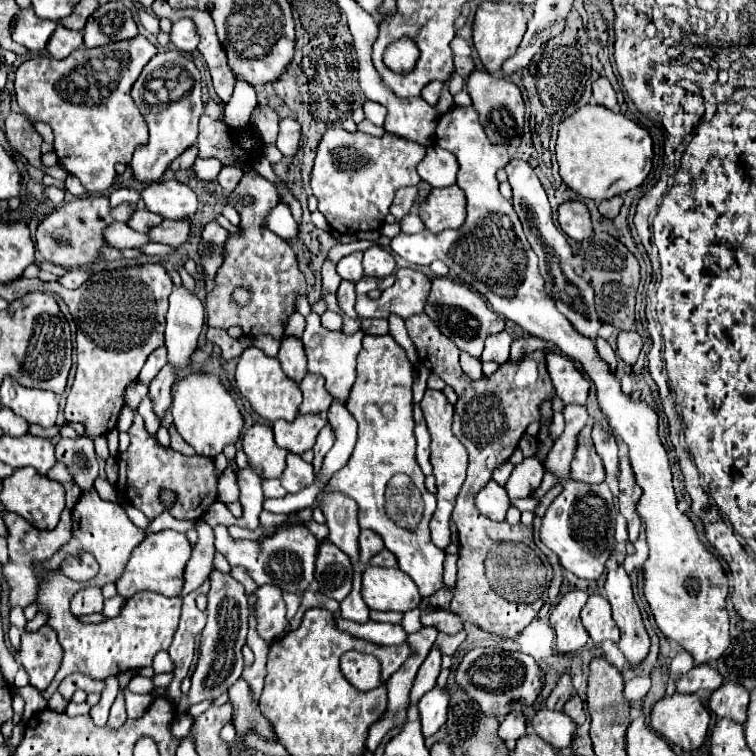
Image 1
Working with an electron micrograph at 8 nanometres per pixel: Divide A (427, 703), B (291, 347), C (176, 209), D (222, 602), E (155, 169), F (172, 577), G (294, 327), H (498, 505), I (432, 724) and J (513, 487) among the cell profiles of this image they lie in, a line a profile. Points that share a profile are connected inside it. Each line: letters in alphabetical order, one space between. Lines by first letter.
A I
B
C
D
E
F
G
H
J

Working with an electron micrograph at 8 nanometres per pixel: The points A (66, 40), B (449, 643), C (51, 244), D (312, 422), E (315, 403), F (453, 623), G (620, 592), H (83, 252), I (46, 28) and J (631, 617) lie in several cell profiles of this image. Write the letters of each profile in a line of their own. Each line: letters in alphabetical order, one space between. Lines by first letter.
A
B
C H
D
E
F
G J
I

